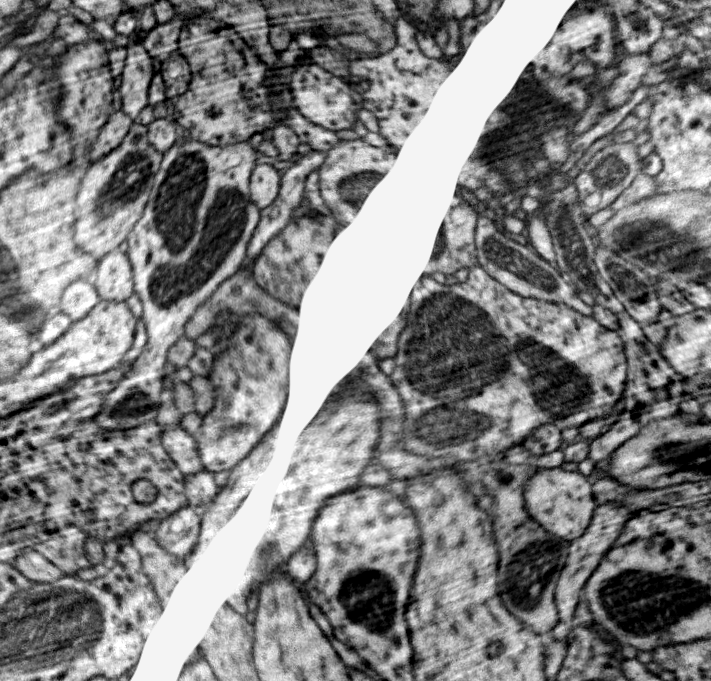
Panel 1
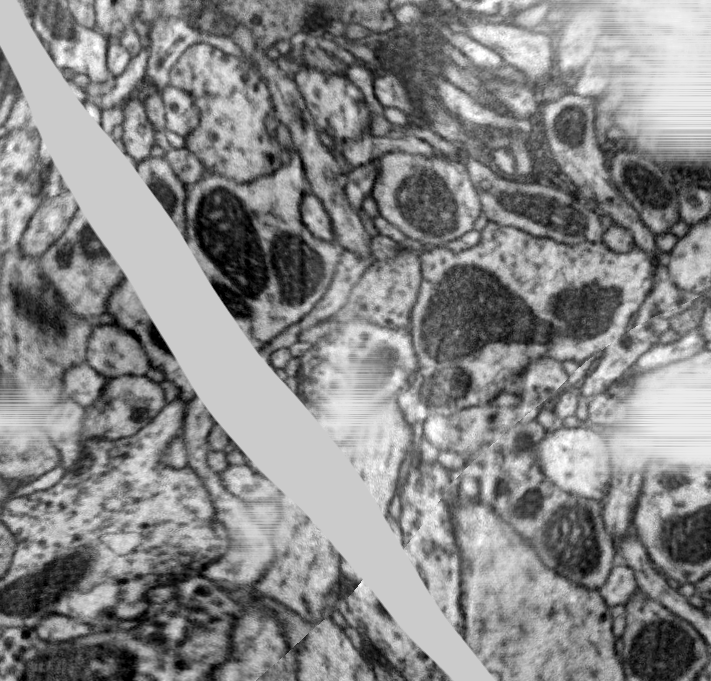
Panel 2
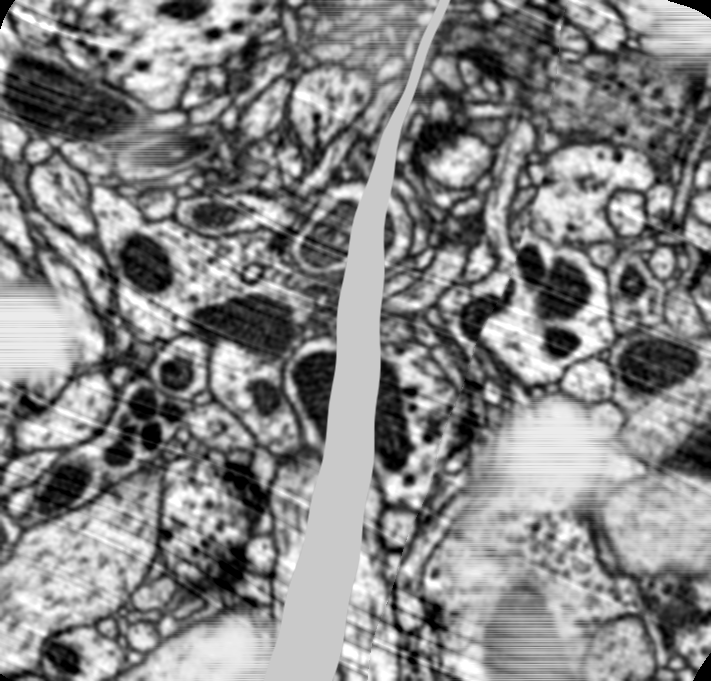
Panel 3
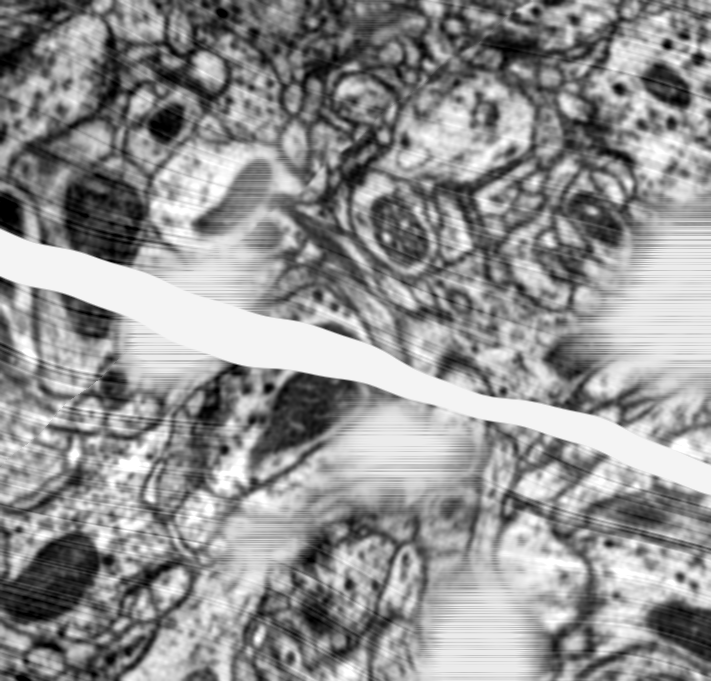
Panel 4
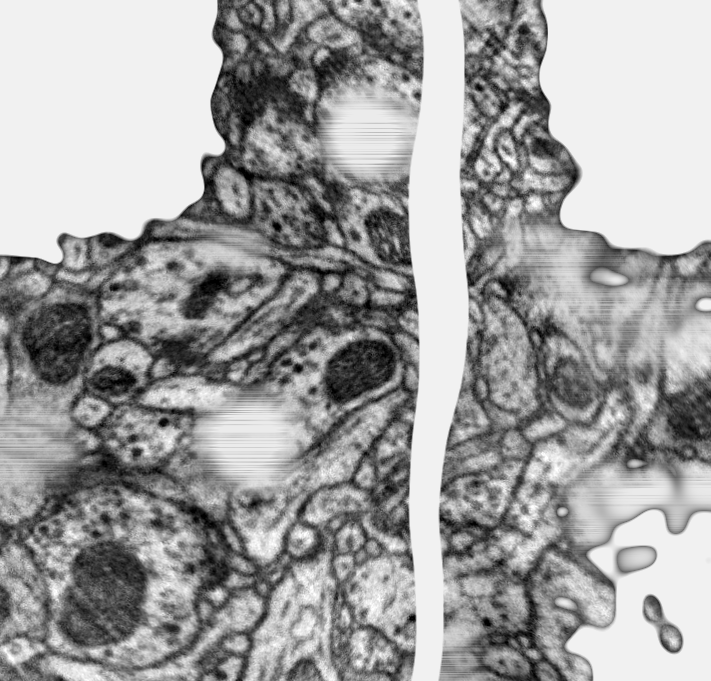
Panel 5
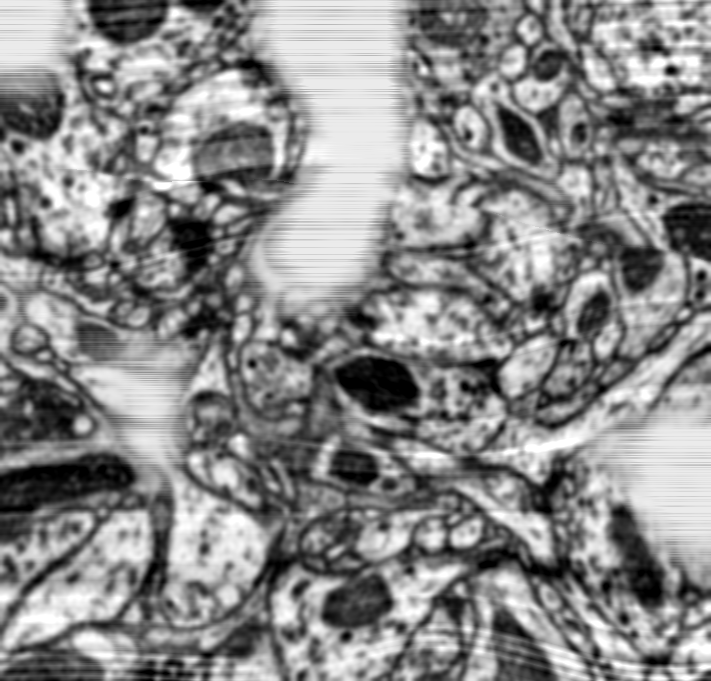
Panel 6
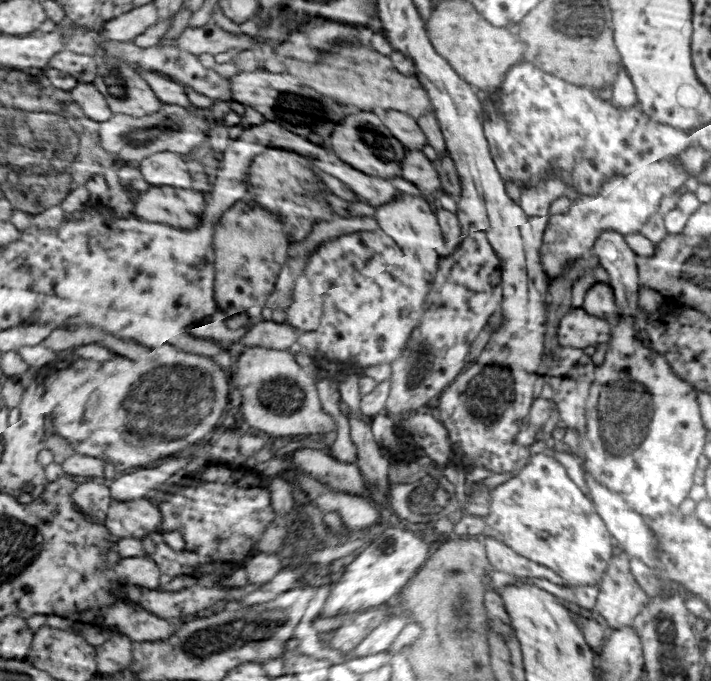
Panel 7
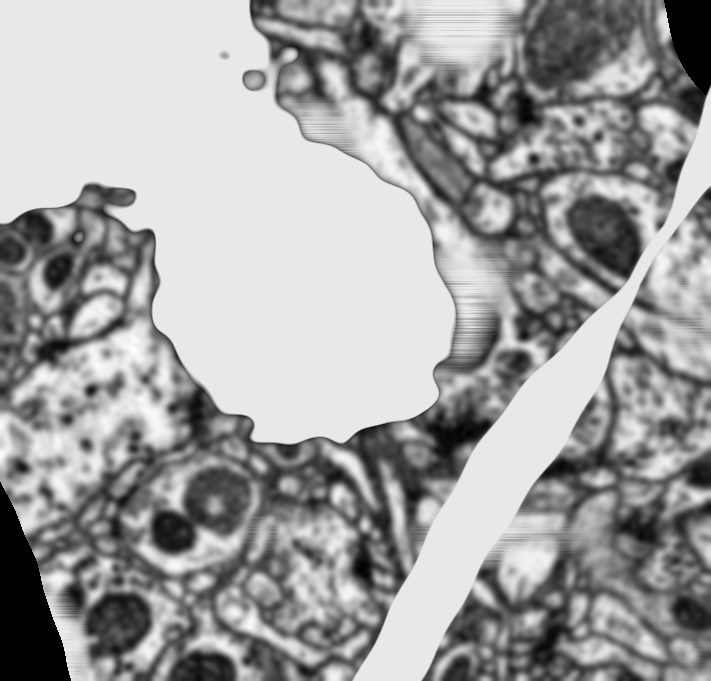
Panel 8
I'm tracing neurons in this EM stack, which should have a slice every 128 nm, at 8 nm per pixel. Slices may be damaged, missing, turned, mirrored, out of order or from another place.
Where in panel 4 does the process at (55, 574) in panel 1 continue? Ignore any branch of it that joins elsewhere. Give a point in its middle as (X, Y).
(45, 662)

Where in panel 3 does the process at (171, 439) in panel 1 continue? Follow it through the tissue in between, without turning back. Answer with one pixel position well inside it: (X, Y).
(396, 531)

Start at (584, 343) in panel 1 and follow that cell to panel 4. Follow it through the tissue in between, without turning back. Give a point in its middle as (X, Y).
(529, 361)

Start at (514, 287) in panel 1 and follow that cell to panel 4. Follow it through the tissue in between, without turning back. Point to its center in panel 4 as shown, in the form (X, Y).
(534, 282)

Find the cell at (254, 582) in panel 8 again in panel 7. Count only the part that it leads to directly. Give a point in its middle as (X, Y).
(134, 518)

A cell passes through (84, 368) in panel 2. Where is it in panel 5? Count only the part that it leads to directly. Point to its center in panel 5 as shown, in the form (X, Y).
(90, 412)

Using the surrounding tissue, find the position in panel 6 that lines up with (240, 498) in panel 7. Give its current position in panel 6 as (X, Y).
(189, 267)

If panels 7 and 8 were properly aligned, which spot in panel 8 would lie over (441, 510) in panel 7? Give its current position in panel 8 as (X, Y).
(546, 495)

